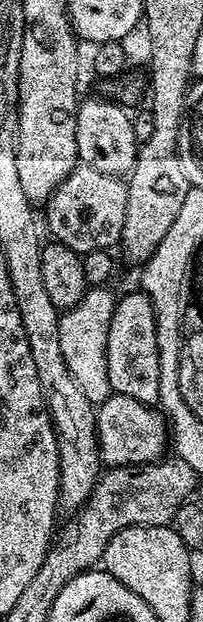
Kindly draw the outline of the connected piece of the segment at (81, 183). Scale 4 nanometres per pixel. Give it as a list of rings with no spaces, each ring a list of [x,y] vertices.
[[[78,164],[44,206],[45,221],[52,236],[82,255],[96,249],[112,250],[120,242],[123,219],[127,219],[125,187],[122,178],[103,175],[95,167]]]

